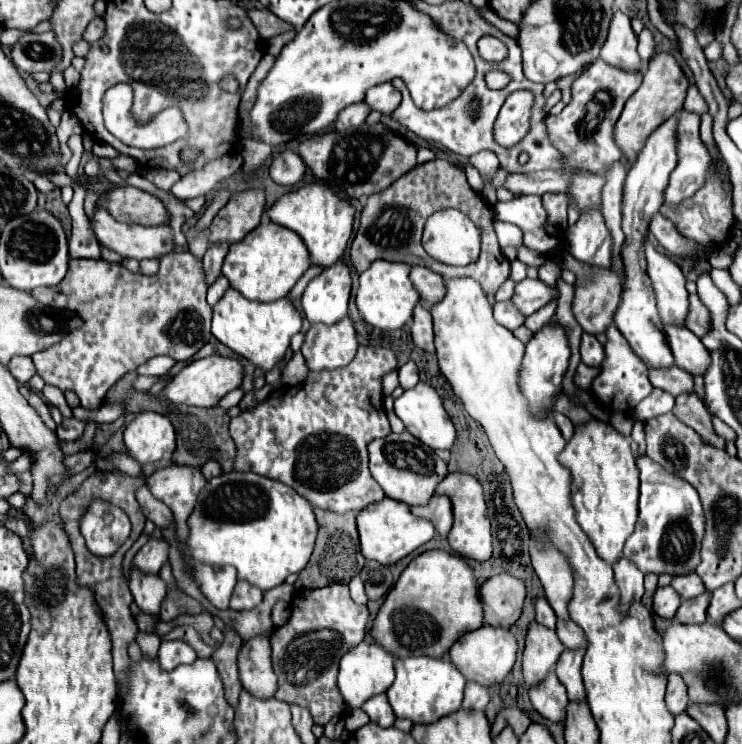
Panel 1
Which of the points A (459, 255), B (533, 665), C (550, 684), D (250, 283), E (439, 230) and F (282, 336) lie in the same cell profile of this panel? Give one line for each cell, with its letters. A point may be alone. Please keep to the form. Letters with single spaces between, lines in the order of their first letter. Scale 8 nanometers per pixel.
A E
B
C
D
F

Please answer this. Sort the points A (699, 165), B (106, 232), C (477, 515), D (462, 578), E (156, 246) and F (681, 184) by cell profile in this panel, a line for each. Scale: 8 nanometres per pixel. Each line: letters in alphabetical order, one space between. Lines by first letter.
A F
B E
C
D

